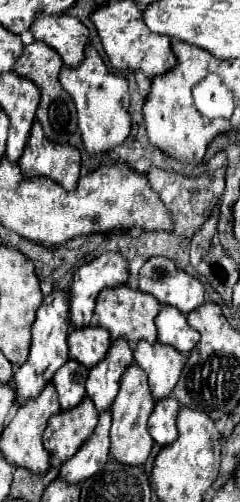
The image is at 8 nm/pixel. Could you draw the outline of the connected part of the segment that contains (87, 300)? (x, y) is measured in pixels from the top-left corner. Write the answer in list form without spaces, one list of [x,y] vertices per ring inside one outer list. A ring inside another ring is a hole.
[[[115,252],[97,254],[77,268],[69,290],[69,322],[73,328],[85,328],[95,310],[95,300],[103,288],[123,286],[129,278],[129,264]]]

